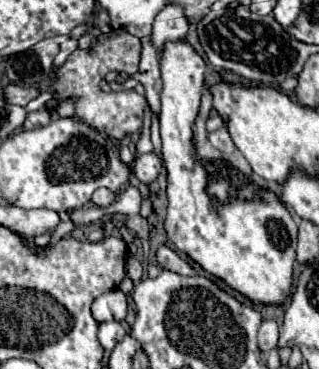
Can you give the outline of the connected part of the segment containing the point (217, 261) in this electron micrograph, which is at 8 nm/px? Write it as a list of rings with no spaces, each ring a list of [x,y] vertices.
[[[186,39],[168,41],[160,53],[160,73],[164,85],[160,95],[160,133],[164,165],[168,169],[168,213],[164,227],[168,237],[204,271],[222,279],[252,303],[282,305],[292,291],[298,245],[298,225],[292,213],[272,191],[264,189],[258,191],[260,201],[232,199],[228,203],[212,203],[204,191],[204,163],[194,159],[192,147],[192,123],[200,111],[206,61]]]

